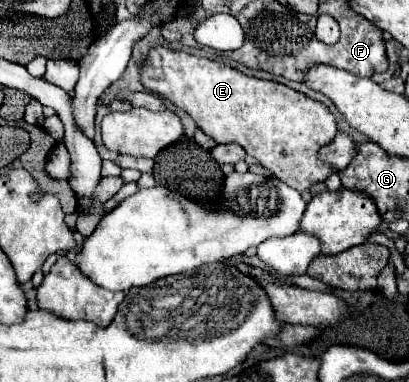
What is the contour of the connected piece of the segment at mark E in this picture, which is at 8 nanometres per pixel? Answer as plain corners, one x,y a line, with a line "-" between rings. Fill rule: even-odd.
155,45
149,49
147,59
141,63
139,81
141,81
141,85
145,85
145,89
149,89
157,95
163,95
173,105
185,109
207,137
215,139
217,143
241,145
247,151
247,155
255,157
263,167
273,171
273,175
277,179
281,179
283,183
287,183
289,187
293,187
297,191
305,191
313,183
325,181
335,171
329,165
321,163
321,159
319,159
319,149
323,145
331,143
337,133
335,117
323,103
313,101
313,99
289,89
287,85
281,85
277,81
249,77
221,61
211,61
205,57
189,55
185,51
173,51
163,45

